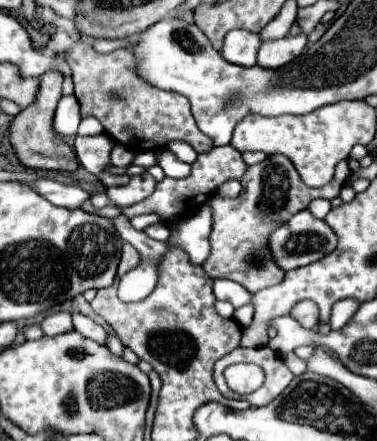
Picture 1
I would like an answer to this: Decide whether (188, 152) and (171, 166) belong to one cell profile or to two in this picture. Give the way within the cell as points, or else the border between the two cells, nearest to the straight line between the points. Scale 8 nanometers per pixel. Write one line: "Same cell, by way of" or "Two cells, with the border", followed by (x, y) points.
Two cells, with the border (163, 152), (173, 153), (175, 156), (177, 156), (179, 160), (182, 160), (183, 162), (186, 162), (187, 164), (191, 165)

